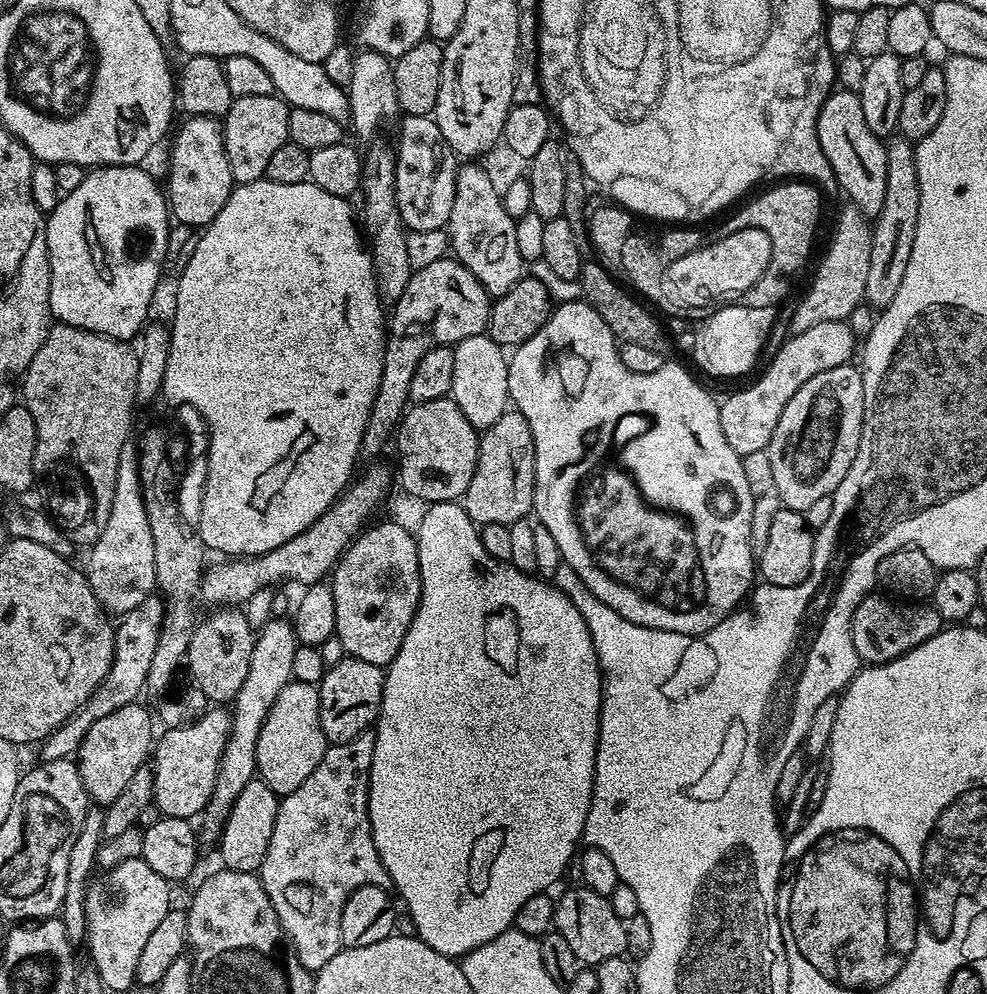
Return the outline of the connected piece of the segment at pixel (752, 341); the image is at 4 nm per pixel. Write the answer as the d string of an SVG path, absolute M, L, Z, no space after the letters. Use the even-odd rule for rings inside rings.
M733 302L709 311L699 321L692 336L692 356L704 372L712 376L744 376L756 364L772 327L776 324L776 308L754 306L750 302Z

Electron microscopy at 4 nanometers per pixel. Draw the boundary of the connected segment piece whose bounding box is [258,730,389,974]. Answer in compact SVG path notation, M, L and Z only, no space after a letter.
M369 730L345 744L331 745L326 754L322 754L322 762L314 766L314 774L310 774L298 790L280 800L280 809L274 818L274 834L270 834L270 846L258 873L298 962L313 974L320 972L341 950L342 910L350 894L367 884L382 888L389 883L386 866L374 846L368 817L368 779L375 741L375 731Z

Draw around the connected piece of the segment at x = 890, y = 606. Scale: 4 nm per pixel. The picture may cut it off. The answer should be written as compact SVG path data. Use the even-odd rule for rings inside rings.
M869 594L854 610L852 637L854 650L865 665L888 664L894 658L914 650L934 634L942 631L938 610L928 602L901 602L887 595ZM888 599L888 600L887 600Z

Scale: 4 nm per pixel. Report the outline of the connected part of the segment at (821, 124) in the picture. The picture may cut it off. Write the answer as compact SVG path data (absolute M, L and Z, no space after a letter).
M834 90L826 98L816 119L818 142L822 142L822 154L834 170L839 191L849 196L851 207L862 215L875 218L882 210L886 199L886 144L866 126L862 115L862 102L855 92Z

